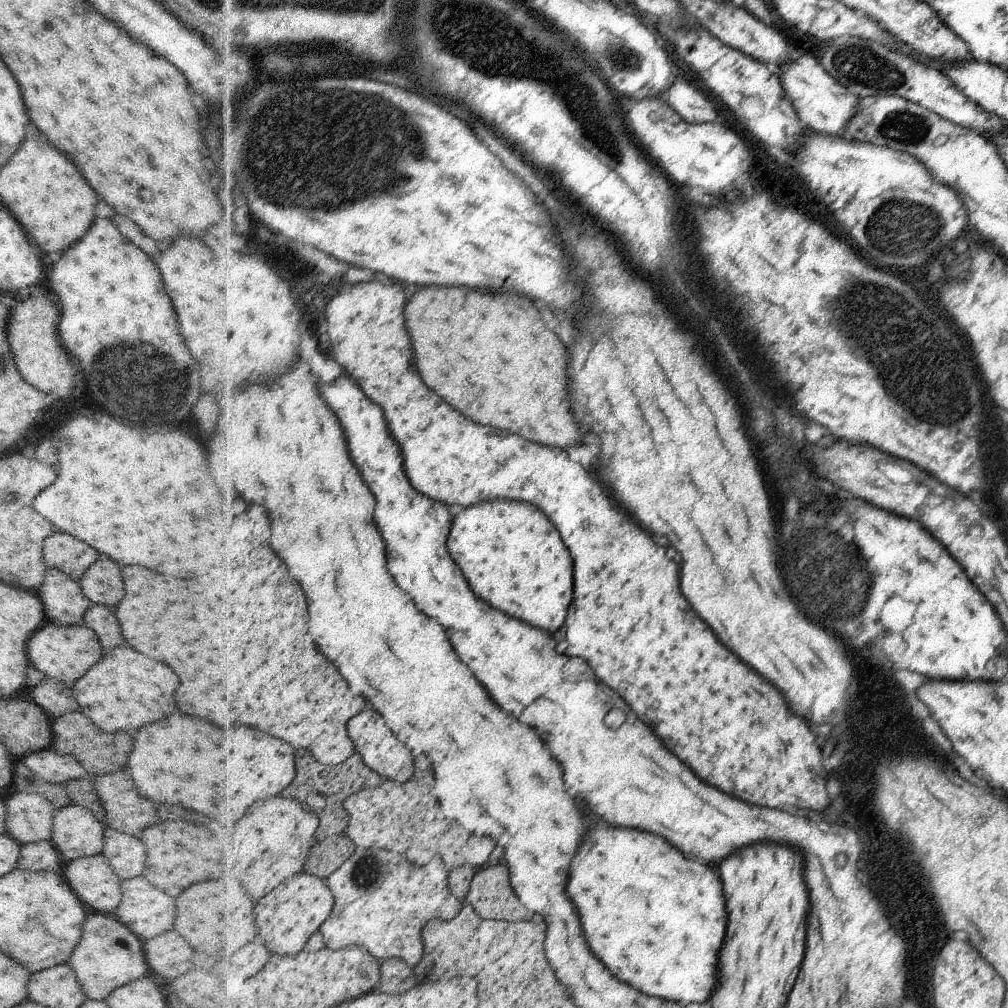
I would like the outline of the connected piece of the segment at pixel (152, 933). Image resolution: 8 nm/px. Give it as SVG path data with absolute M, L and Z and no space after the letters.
M139 875L122 881L120 892L122 892L122 901L115 911L114 917L140 940L146 942L173 929L176 913L173 900L162 890L150 884L144 876Z

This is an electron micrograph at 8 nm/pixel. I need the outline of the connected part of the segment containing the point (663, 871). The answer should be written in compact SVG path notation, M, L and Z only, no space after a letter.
M602 828L590 832L590 840L582 844L582 856L574 864L574 880L570 880L570 896L582 908L586 920L586 940L614 976L622 976L626 984L669 1002L690 1005L710 1000L714 972L718 972L718 952L726 936L726 902L722 882L710 866L684 856L664 838L632 828Z

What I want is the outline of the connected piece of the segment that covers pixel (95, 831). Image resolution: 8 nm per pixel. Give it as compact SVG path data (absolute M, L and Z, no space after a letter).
M67 805L55 810L51 844L64 861L97 856L103 852L106 825L94 817L91 810L79 805Z

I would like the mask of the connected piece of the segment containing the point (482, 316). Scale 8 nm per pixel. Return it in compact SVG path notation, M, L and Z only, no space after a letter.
M430 286L430 288L424 288L420 290L408 304L408 328L414 336L414 346L416 346L416 354L418 354L418 368L424 376L424 380L428 382L428 386L438 392L444 400L448 400L454 408L458 408L460 412L464 412L470 420L478 422L478 424L488 424L488 426L494 426L494 428L500 428L500 430L506 430L506 432L514 432L526 440L536 440L540 444L546 444L546 446L552 446L552 448L560 448L560 450L566 450L566 448L578 448L584 444L584 438L586 438L586 432L578 420L574 418L572 414L572 406L570 406L570 400L568 400L568 372L566 372L566 366L568 366L568 352L566 352L566 346L558 340L556 334L552 334L538 308L534 308L532 302L528 302L526 298L520 298L520 296L514 296L514 294L504 294L504 296L496 296L496 294L490 294L490 292L472 292L468 288L438 288L438 286Z

